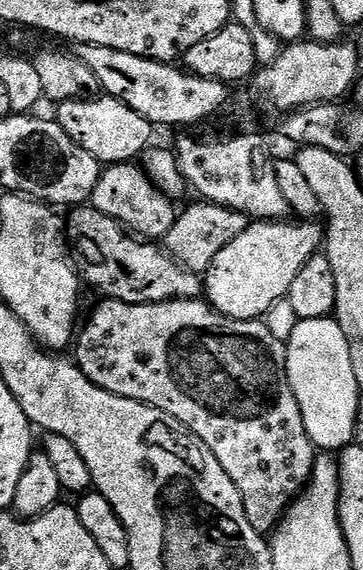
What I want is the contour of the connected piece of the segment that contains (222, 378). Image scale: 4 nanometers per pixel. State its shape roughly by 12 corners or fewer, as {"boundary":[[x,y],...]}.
{"boundary":[[104,299],[89,382],[184,424],[274,533],[317,455],[286,343]]}

